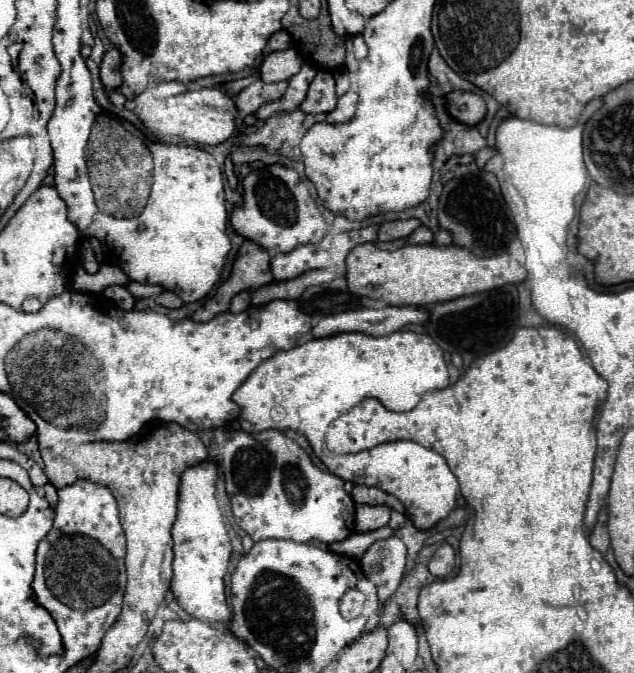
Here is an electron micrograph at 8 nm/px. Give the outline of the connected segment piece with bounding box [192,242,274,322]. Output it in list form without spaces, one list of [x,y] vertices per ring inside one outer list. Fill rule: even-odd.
[[[244,242],[234,258],[230,276],[216,288],[214,296],[192,314],[192,318],[196,322],[212,320],[214,316],[228,310],[232,296],[238,292],[256,290],[270,282],[274,282],[274,276],[270,272],[270,254],[254,242]]]

